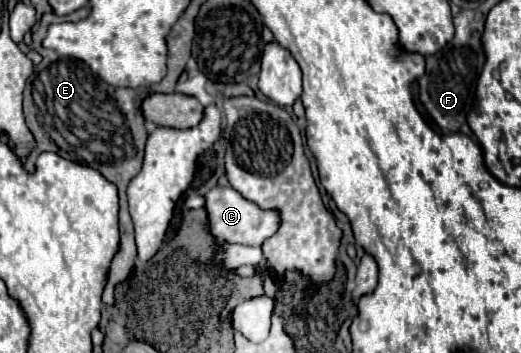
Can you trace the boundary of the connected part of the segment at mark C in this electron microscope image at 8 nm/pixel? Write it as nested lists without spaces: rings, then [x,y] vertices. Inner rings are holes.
[[[214,187],[206,193],[206,209],[210,219],[210,231],[216,239],[240,245],[262,245],[268,237],[272,237],[280,227],[280,211],[278,209],[262,209],[256,203],[244,199],[232,187]]]

